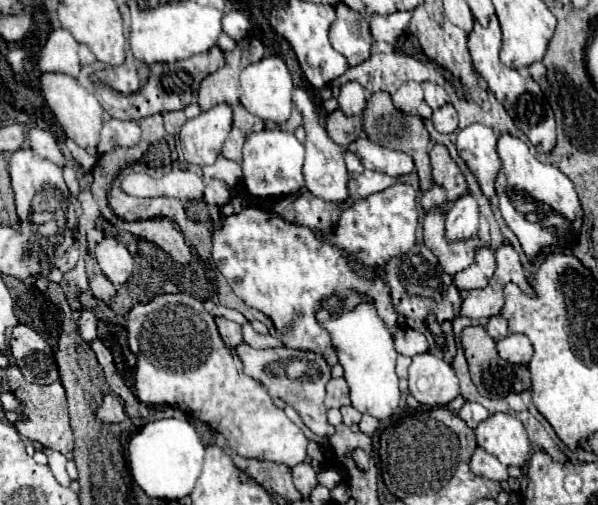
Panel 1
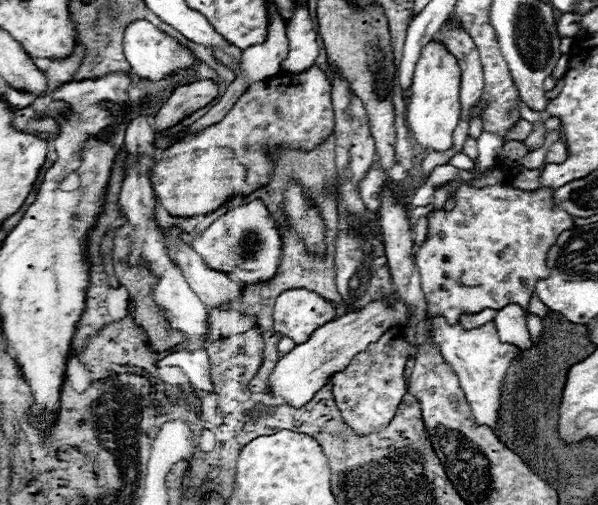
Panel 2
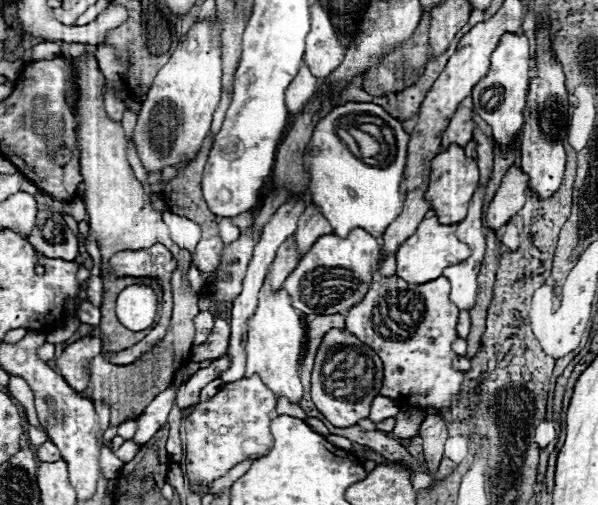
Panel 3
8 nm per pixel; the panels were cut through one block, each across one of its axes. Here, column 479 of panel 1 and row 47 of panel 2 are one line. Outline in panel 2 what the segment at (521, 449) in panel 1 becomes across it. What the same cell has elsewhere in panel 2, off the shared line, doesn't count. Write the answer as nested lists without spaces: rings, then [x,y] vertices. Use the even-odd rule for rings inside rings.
[[[438,40],[422,50],[412,78],[412,96],[406,98],[406,126],[416,144],[426,152],[444,152],[452,148],[452,134],[460,122],[460,68],[456,58]]]

